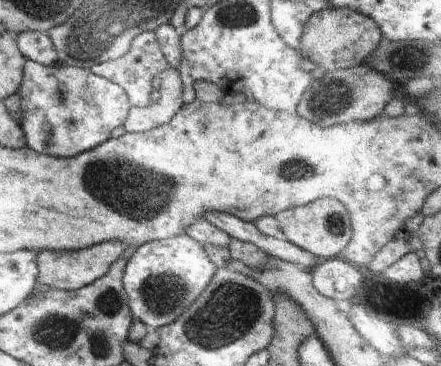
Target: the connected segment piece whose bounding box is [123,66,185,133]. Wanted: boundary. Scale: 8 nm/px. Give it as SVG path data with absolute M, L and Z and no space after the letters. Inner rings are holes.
M168 67L165 74L160 75L161 87L158 89L160 98L145 107L131 106L124 130L127 133L146 132L160 125L165 125L184 102L181 76L177 70Z

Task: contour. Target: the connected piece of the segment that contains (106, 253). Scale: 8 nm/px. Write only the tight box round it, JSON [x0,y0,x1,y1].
[38,244,124,290]

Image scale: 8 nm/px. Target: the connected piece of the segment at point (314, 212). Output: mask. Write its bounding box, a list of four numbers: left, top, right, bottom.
[276,198,350,259]

